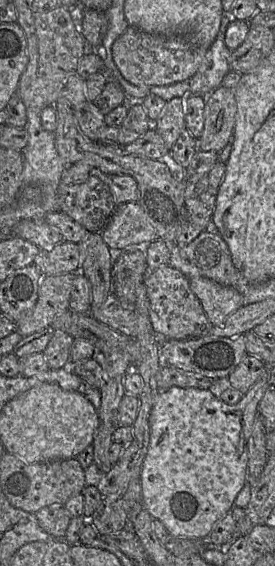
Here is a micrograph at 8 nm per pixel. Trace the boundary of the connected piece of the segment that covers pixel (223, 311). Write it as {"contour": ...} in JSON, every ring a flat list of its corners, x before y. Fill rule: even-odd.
{"contour":[[204,277,192,278,189,283,213,326,222,324,229,315,244,305,242,295,233,287]]}

